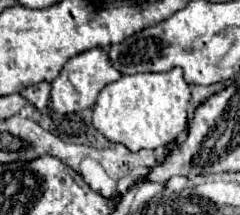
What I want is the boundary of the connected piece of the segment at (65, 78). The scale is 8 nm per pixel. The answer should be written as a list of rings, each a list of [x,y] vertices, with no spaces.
[[[92,48],[86,50],[74,58],[70,58],[66,62],[66,66],[62,68],[60,76],[52,82],[52,90],[50,90],[50,108],[56,114],[72,114],[72,112],[82,112],[86,108],[92,108],[98,94],[104,90],[104,86],[112,84],[114,80],[118,80],[122,74],[118,70],[112,68],[112,64],[108,62],[108,54],[102,48]]]

